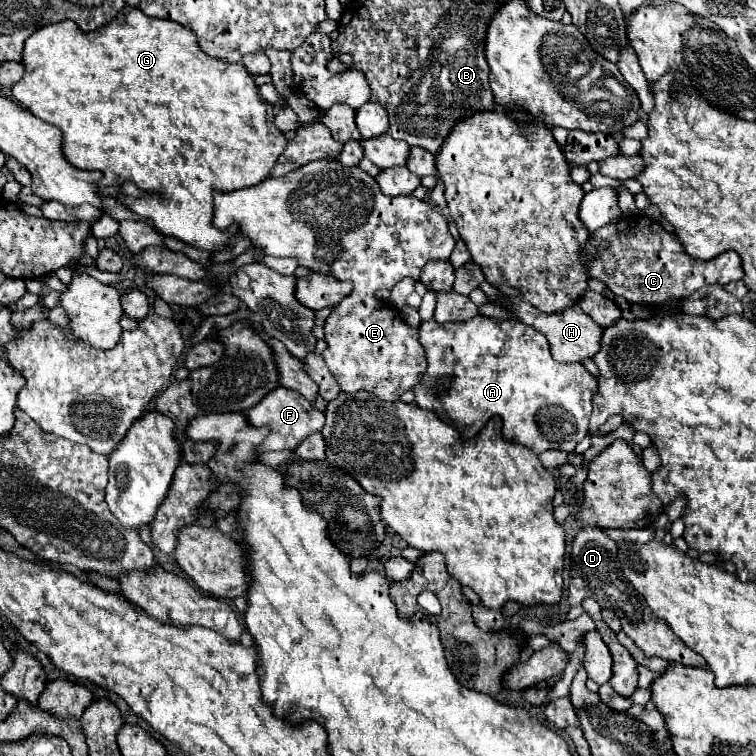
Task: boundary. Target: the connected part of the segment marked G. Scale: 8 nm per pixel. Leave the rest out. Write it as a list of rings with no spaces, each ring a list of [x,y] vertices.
[[[126,6],[104,28],[98,28],[98,30],[88,32],[88,34],[84,34],[80,28],[76,28],[76,22],[68,22],[68,20],[42,26],[38,32],[34,32],[26,40],[22,64],[24,64],[24,76],[22,76],[20,82],[16,82],[12,86],[12,100],[18,106],[22,106],[24,110],[32,112],[36,118],[40,118],[48,124],[54,124],[62,130],[64,158],[80,170],[100,170],[104,174],[104,178],[100,180],[100,186],[102,186],[100,190],[104,190],[104,196],[116,196],[118,186],[124,180],[134,182],[146,194],[140,196],[140,198],[128,198],[128,196],[122,198],[124,204],[132,212],[150,218],[154,222],[156,230],[162,232],[164,236],[174,236],[174,238],[178,238],[178,240],[182,240],[190,246],[196,246],[196,248],[202,248],[202,250],[208,250],[208,252],[218,250],[222,244],[226,244],[236,234],[234,228],[228,228],[228,230],[222,232],[222,230],[212,226],[212,212],[214,212],[212,210],[212,190],[230,192],[230,190],[236,190],[236,188],[254,186],[254,184],[262,182],[264,178],[270,176],[272,166],[276,164],[278,156],[284,152],[284,148],[288,144],[284,134],[274,126],[274,106],[260,96],[260,90],[258,90],[252,74],[248,74],[248,70],[244,70],[244,66],[240,62],[238,64],[220,62],[220,58],[212,58],[212,56],[204,54],[204,50],[200,50],[200,46],[196,42],[196,36],[188,28],[184,28],[184,26],[172,22],[172,20],[160,20],[160,18],[146,16],[138,8]]]

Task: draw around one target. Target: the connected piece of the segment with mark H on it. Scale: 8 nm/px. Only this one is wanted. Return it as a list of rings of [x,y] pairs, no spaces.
[[[496,302],[498,306],[504,306],[508,312],[512,312],[520,322],[536,328],[538,332],[542,332],[546,336],[546,340],[550,342],[550,350],[552,356],[558,362],[582,362],[582,358],[586,356],[594,356],[600,348],[600,336],[602,336],[602,326],[598,326],[596,322],[592,322],[592,318],[588,318],[588,314],[584,314],[578,306],[568,306],[568,310],[562,310],[560,314],[540,314],[540,310],[530,308],[524,310],[518,304],[512,302]]]

